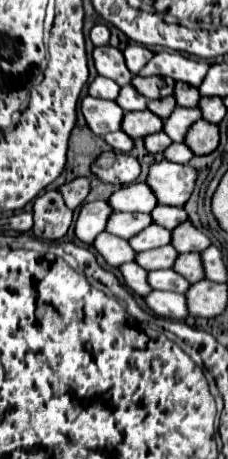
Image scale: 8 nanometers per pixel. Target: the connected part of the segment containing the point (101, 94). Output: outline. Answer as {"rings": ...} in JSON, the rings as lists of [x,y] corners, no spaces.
{"rings":[[[96,76],[94,82],[90,82],[88,94],[94,98],[106,98],[106,100],[116,100],[120,92],[120,86],[116,86],[116,82],[104,78],[104,76]]]}

